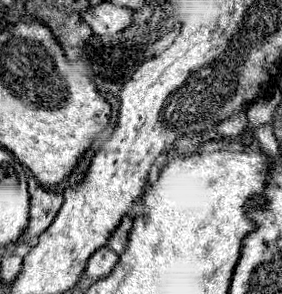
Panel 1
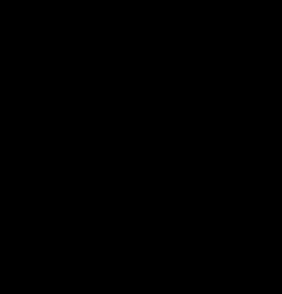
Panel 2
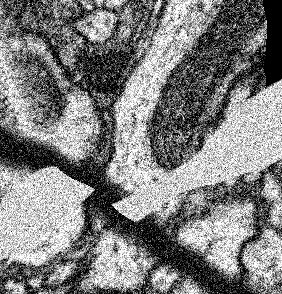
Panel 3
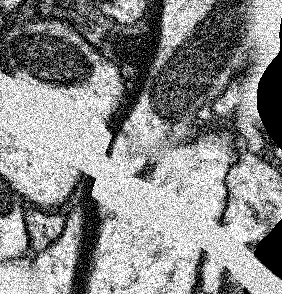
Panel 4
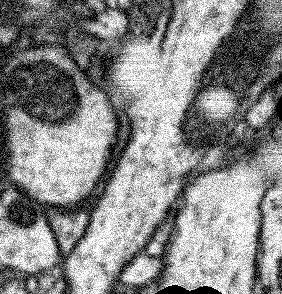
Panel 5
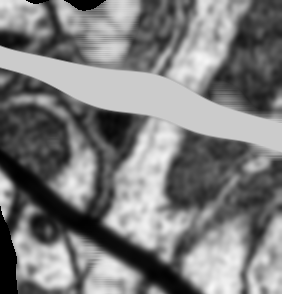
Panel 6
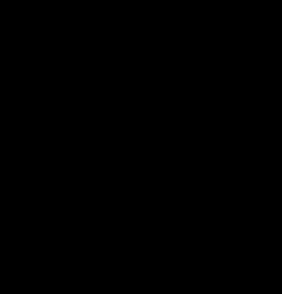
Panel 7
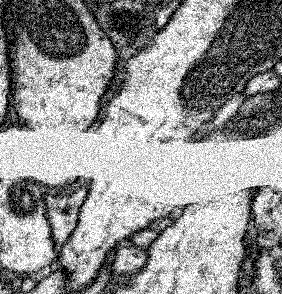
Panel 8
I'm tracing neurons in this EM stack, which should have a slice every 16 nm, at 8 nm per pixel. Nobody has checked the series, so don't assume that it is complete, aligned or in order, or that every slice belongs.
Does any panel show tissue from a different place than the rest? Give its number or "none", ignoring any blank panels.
none

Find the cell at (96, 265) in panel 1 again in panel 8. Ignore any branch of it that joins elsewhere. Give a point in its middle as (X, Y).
(129, 259)

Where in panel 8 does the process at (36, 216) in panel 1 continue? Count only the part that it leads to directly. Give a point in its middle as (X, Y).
(65, 209)

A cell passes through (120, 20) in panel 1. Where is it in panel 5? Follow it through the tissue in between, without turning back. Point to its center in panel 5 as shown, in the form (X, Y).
(113, 23)

